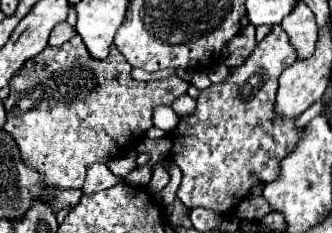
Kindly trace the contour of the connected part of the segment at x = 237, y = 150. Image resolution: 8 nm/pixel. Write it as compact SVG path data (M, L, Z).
M274 25L272 31L256 45L254 53L246 59L244 65L236 67L226 83L216 83L210 85L200 93L198 107L190 117L182 117L178 129L170 135L174 147L170 151L170 159L176 161L176 165L182 169L182 183L178 187L178 199L188 207L204 207L212 209L218 213L232 211L250 191L250 187L256 181L274 181L278 177L278 163L280 159L294 149L296 141L300 139L300 133L294 127L294 121L288 119L272 119L272 107L276 99L276 89L278 89L278 77L282 71L296 61L296 51L288 41L288 35L280 25Z

